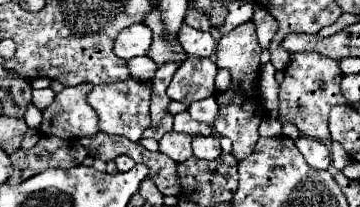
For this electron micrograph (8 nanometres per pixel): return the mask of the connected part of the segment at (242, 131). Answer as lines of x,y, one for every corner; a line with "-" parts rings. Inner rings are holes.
252,21
222,35
218,41
218,47
216,47
216,65
220,69
228,69
232,73
232,83
230,83
230,89
226,89
214,97
220,109
218,109
218,117
212,127
220,137
232,139
232,143
234,143
232,155
236,159
246,159
254,151
254,145
258,141
258,125
266,117
266,109
262,106
260,91
256,91
258,89
256,73
260,71
260,53
262,53
262,49
258,45

